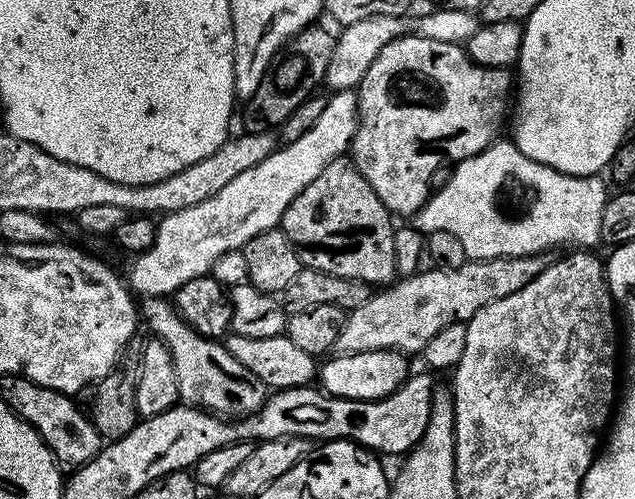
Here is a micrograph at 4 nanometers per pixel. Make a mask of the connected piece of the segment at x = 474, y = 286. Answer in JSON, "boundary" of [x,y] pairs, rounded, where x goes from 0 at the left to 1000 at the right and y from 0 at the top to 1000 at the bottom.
{"boundary":[[[843,515],[795,519],[737,519],[718,535],[680,533],[679,543],[660,539],[652,551],[624,557],[592,591],[551,617],[540,657],[526,687],[526,701],[546,709],[556,703],[616,697],[636,707],[665,705],[666,695],[709,647],[734,649],[764,611],[789,595],[802,595],[830,561],[847,551],[852,527]]]}

